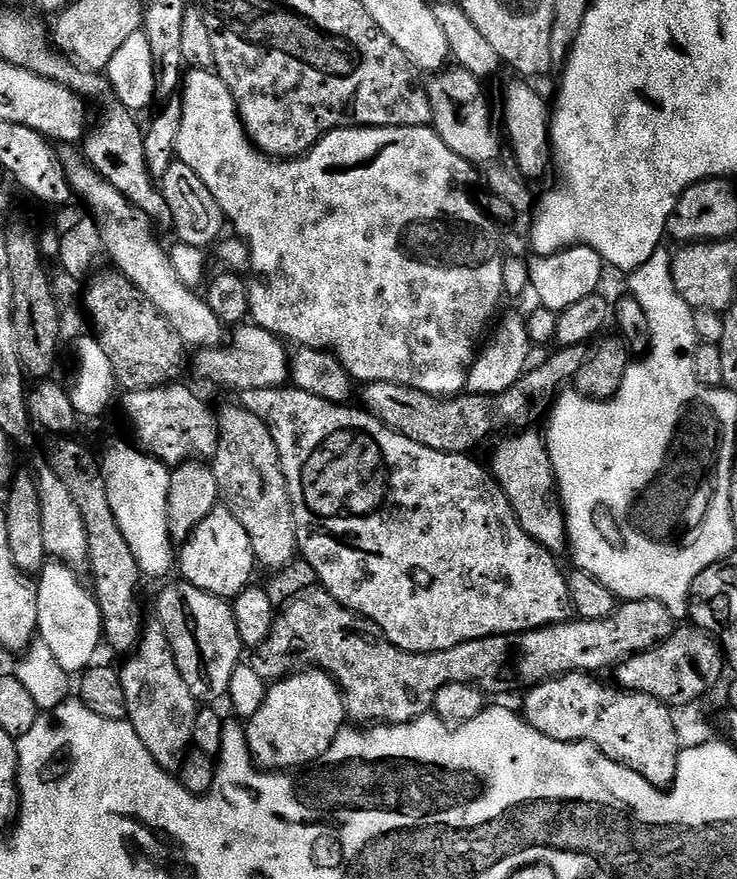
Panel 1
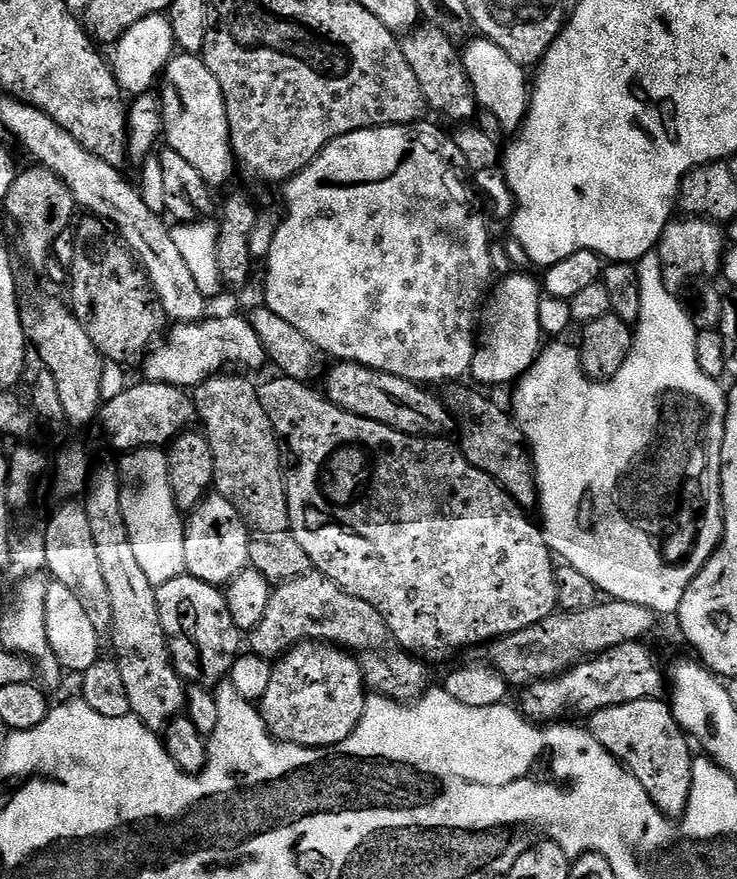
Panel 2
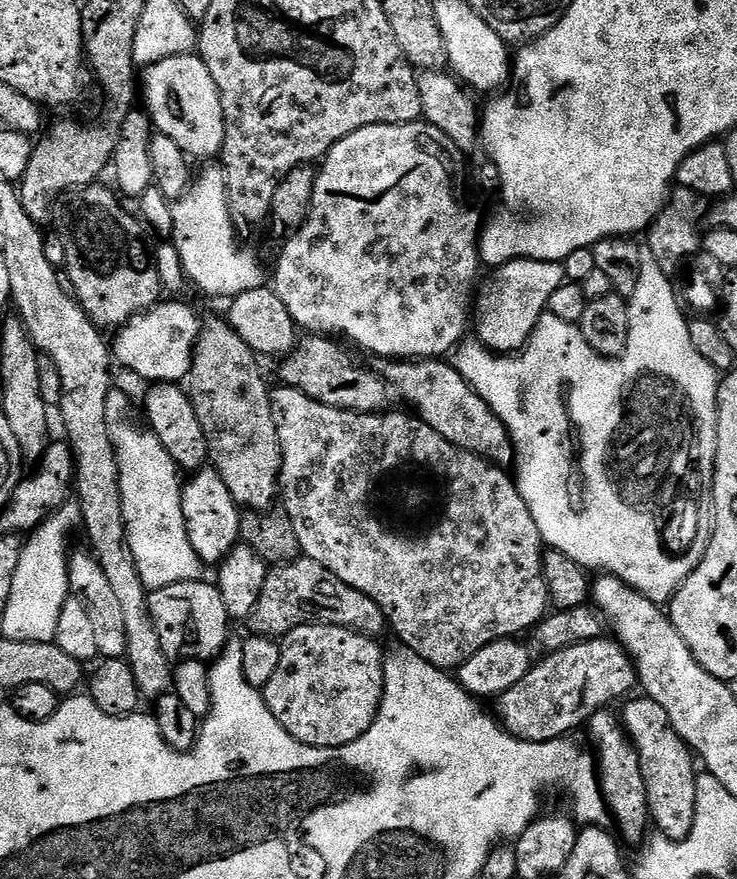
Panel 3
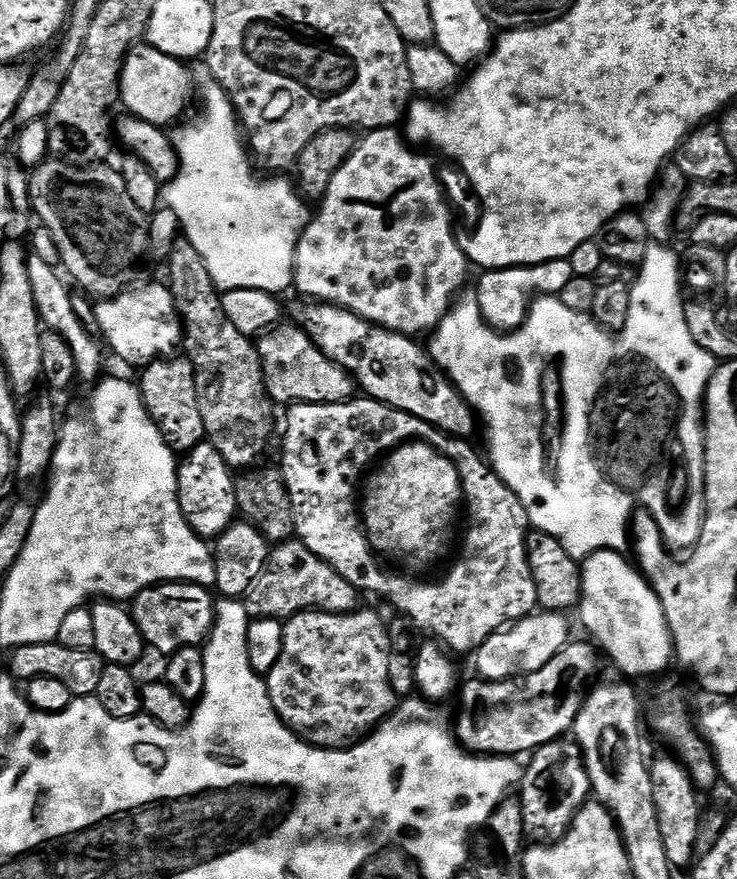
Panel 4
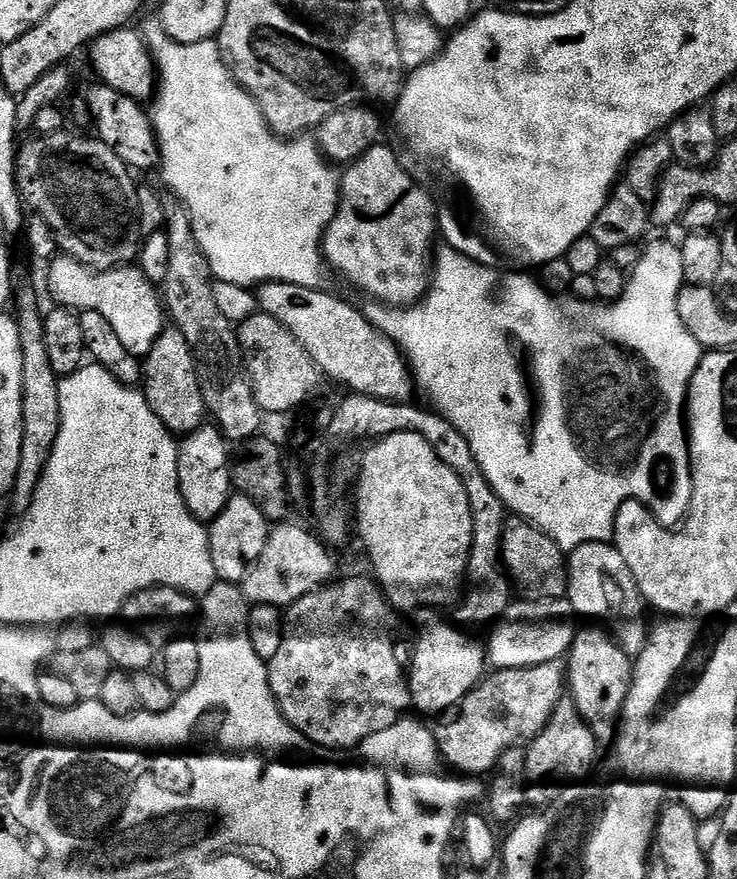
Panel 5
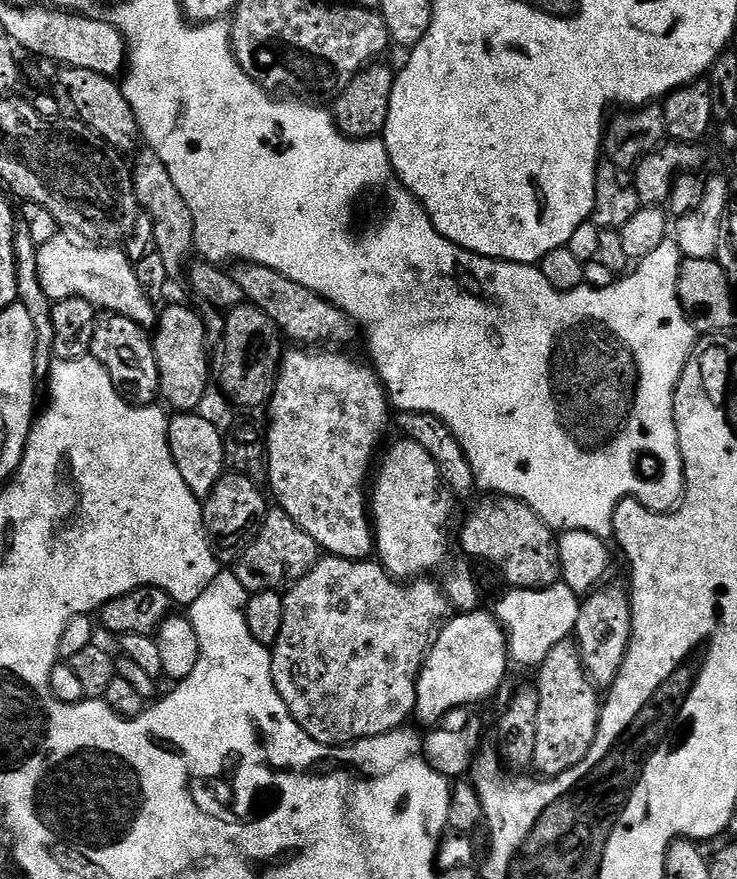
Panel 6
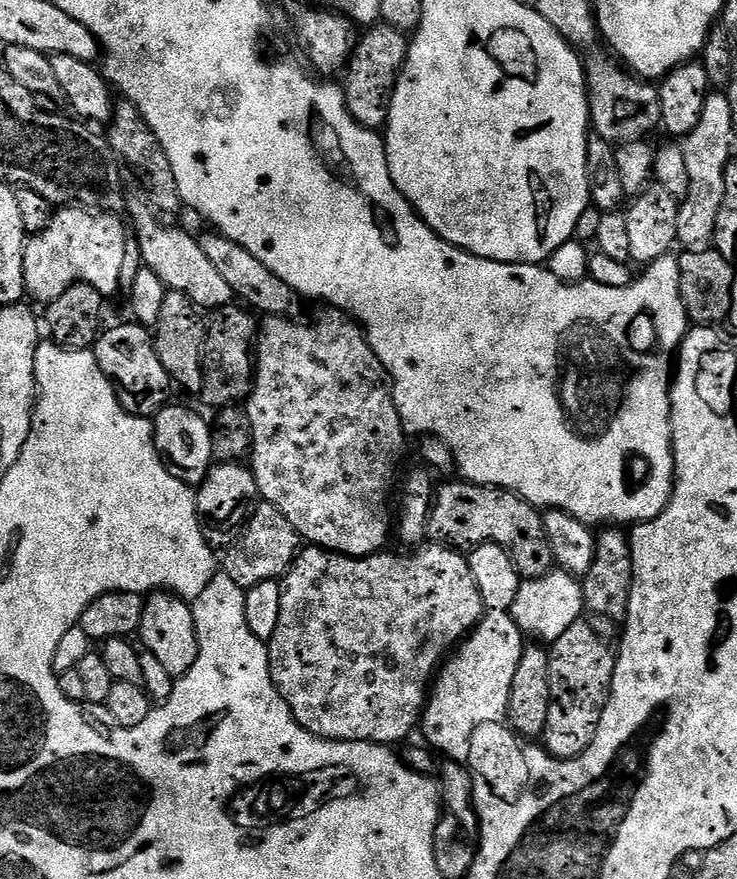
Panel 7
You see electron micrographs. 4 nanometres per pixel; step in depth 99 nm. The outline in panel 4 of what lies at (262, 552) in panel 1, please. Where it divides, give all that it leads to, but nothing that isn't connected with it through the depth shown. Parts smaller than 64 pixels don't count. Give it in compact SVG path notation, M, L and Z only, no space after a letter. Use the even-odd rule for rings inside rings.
M183 238L176 241L166 261L168 276L166 283L172 290L176 309L184 325L182 341L183 355L194 366L194 386L198 390L198 410L202 410L202 422L207 443L218 450L228 467L233 470L248 470L257 463L272 436L272 408L274 402L268 397L262 374L262 362L256 352L256 344L234 327L222 310L221 293L206 270L206 262L194 250L191 243Z

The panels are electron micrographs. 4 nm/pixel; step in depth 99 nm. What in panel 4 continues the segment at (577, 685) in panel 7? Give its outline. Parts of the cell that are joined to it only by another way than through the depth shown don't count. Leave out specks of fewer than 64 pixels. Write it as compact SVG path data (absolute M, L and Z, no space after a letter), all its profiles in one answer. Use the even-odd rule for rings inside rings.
M561 738L537 748L529 760L532 761L523 769L518 785L524 835L536 844L554 844L572 825L577 810L590 800L592 788L583 754L574 739Z

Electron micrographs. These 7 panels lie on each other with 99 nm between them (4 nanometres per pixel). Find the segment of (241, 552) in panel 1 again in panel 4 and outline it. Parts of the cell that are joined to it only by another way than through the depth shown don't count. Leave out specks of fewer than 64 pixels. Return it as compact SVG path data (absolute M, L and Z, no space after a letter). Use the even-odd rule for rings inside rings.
M212 444L194 446L194 450L179 461L177 492L186 522L204 541L215 541L237 519L234 472Z

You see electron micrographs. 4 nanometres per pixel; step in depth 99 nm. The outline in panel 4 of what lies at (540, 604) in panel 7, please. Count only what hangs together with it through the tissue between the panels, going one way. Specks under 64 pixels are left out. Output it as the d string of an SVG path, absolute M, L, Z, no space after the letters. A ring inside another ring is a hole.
M537 610L516 624L509 624L504 631L494 633L474 653L475 675L481 680L509 680L542 670L542 666L546 666L546 662L550 662L550 658L554 658L554 654L561 652L570 642L568 618L562 612Z

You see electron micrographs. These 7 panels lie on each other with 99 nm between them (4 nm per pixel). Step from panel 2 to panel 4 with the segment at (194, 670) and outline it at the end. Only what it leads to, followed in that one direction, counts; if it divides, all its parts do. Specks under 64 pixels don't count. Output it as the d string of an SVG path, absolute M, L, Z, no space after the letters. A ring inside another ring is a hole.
M156 584L132 597L130 611L145 645L151 651L153 648L161 652L164 658L183 648L200 648L212 633L212 623L216 620L213 593L201 584Z

